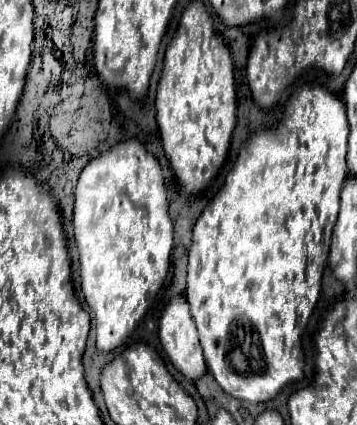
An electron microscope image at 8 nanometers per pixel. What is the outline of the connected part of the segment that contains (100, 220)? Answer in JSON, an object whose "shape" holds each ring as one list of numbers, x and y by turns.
{"shape":[[135,137,119,141,109,151,97,155,85,165,75,187,73,227,79,249,81,289,95,319,97,349,113,351,131,335,153,303,155,293,161,289,167,277,169,255,173,247,173,225,167,213,167,189,163,173,159,161,145,149,141,141]]}

